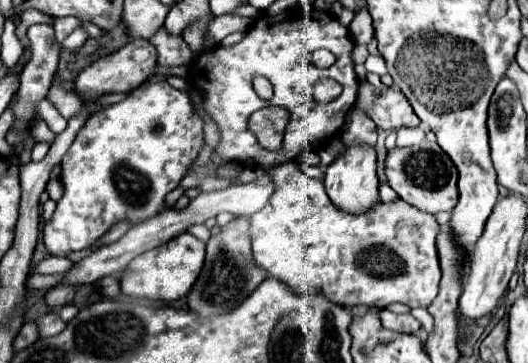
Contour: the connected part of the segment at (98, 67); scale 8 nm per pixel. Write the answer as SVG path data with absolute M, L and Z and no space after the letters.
M133 40L119 48L117 52L93 62L89 68L85 68L77 80L75 80L75 92L77 94L109 94L109 92L129 92L143 84L147 78L155 74L157 66L157 50L151 46L151 42L145 40Z

